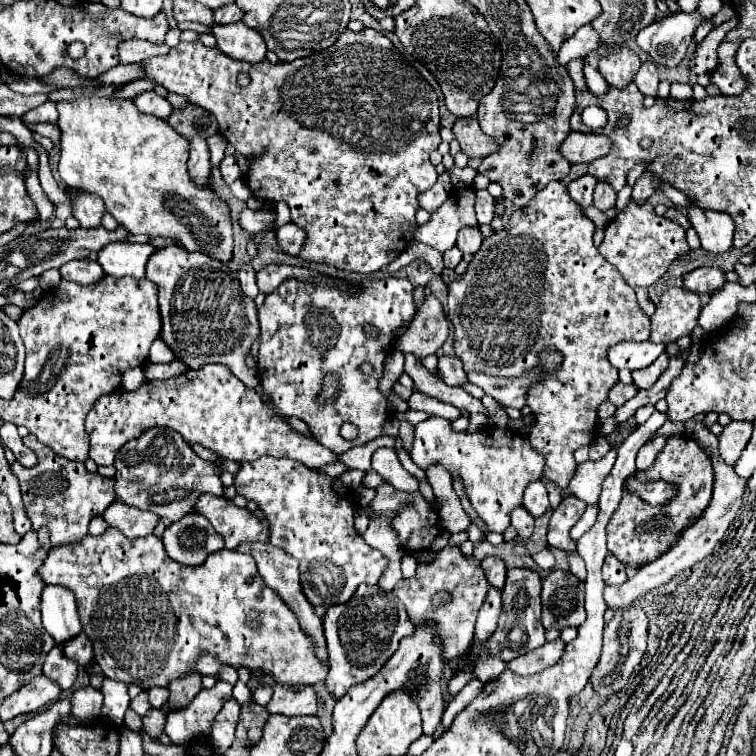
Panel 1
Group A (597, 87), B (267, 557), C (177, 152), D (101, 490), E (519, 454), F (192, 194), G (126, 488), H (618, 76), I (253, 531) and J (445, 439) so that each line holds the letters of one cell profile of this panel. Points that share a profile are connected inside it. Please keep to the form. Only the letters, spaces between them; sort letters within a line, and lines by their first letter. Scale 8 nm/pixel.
A
B
C F
D
E J
G
H
I

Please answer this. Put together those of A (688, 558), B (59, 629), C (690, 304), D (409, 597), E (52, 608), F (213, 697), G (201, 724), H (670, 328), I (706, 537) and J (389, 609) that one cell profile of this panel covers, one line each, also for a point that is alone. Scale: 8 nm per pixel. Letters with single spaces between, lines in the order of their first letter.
A I
B E
C H
D
F G
J

